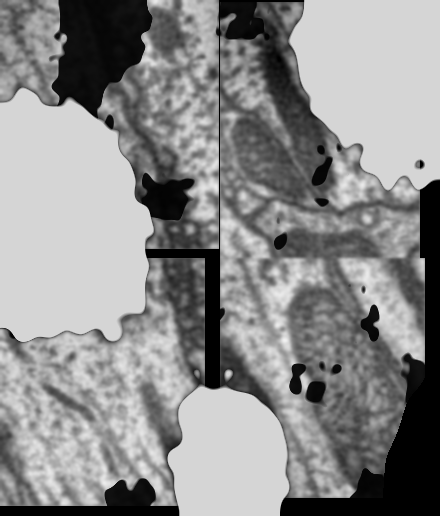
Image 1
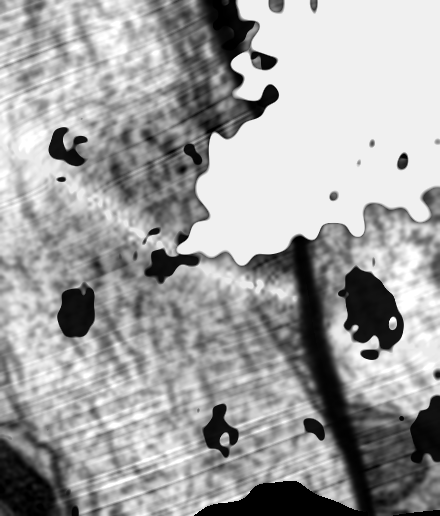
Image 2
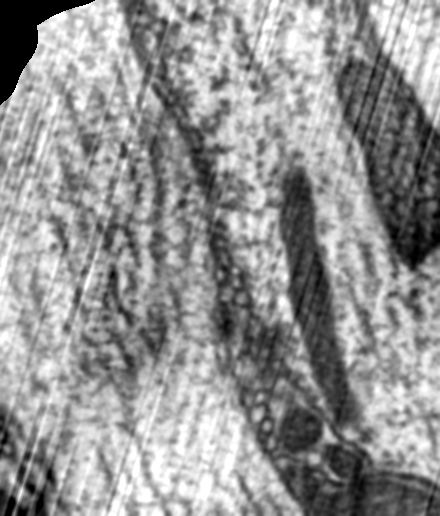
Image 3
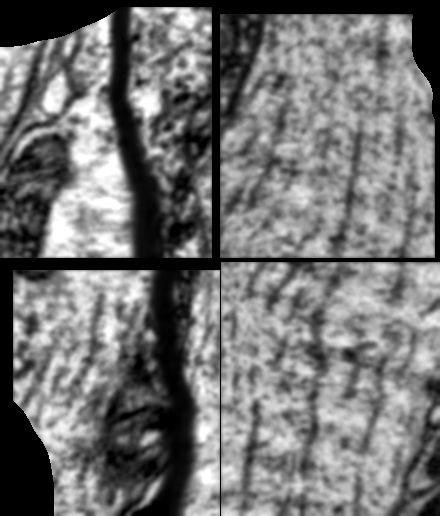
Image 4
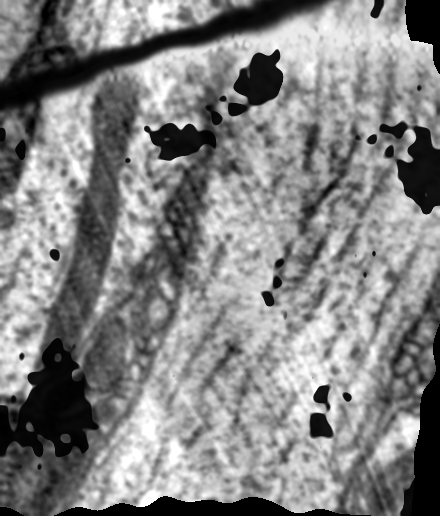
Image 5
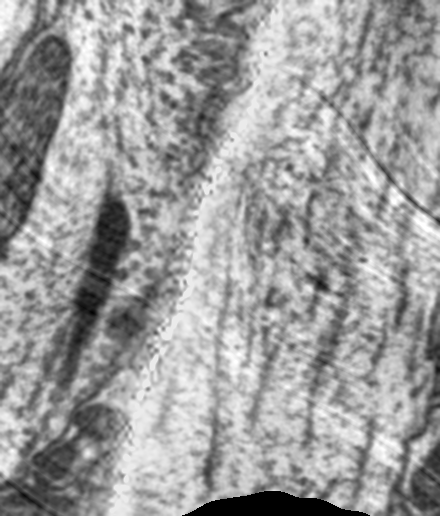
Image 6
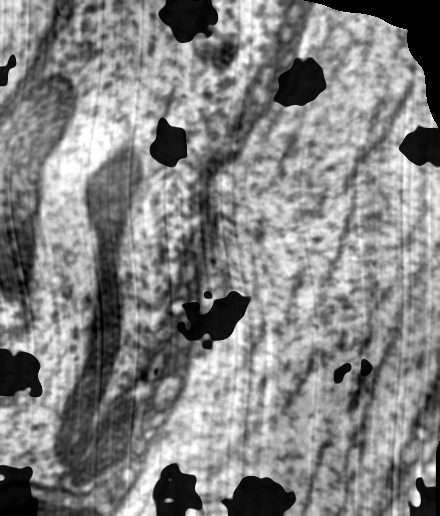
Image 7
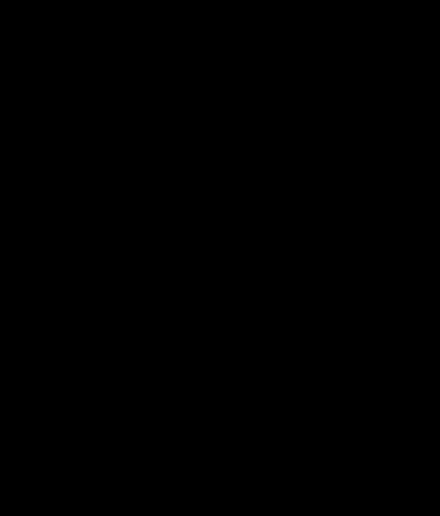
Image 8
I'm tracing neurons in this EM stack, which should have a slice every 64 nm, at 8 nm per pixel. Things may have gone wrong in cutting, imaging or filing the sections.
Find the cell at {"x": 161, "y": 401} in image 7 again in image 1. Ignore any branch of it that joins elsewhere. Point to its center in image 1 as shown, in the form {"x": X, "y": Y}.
{"x": 200, "y": 363}

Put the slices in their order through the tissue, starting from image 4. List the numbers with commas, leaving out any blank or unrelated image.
4, 2, 6, 3, 5, 7, 1

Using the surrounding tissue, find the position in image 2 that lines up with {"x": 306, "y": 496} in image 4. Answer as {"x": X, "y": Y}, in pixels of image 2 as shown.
{"x": 123, "y": 432}

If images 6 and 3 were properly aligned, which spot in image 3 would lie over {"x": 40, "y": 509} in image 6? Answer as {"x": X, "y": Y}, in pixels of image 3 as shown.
{"x": 361, "y": 504}

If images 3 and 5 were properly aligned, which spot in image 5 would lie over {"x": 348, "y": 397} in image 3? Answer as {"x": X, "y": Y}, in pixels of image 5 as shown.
{"x": 58, "y": 326}

